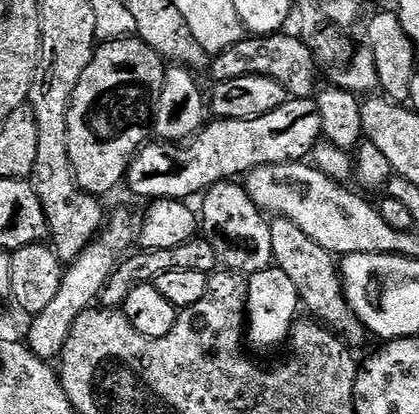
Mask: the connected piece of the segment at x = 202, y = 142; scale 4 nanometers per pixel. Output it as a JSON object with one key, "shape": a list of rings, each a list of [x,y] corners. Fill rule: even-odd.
{"shape":[[[316,99],[285,101],[279,110],[250,120],[218,120],[206,123],[193,137],[181,143],[149,142],[133,157],[125,172],[124,183],[145,202],[183,200],[208,192],[211,186],[225,180],[244,177],[264,164],[301,162],[317,147],[321,135],[321,119]]]}

